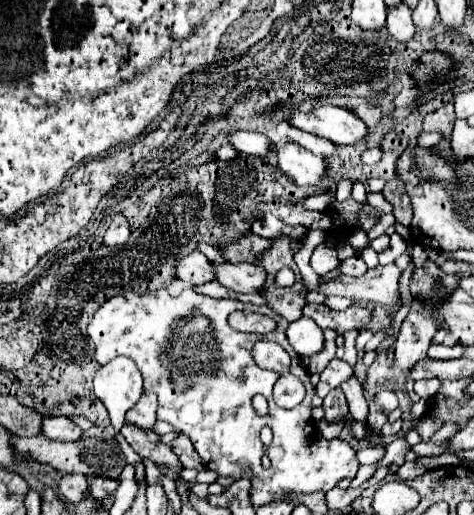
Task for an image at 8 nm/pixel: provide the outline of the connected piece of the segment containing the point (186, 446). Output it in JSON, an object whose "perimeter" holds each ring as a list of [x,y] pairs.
{"perimeter":[[[179,434],[179,436],[171,442],[171,448],[173,448],[173,452],[177,454],[177,458],[181,460],[183,468],[195,468],[195,470],[203,470],[203,468],[205,468],[203,462],[201,462],[201,458],[199,458],[197,452],[195,452],[191,440],[189,440],[187,436]]]}

